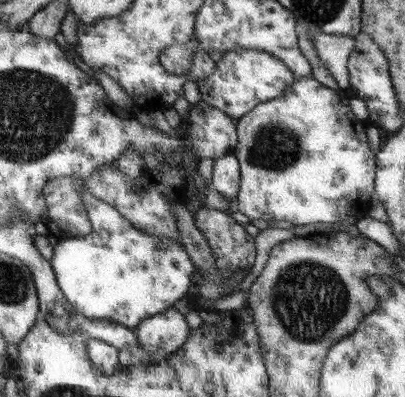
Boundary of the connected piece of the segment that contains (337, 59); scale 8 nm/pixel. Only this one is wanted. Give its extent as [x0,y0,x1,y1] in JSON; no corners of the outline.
[311,32,355,89]

